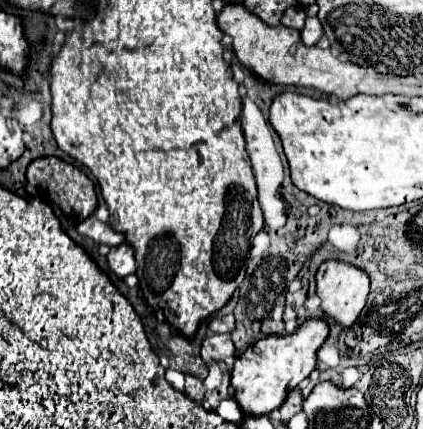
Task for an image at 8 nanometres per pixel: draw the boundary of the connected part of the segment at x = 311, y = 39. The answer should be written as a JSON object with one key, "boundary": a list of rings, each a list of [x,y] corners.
{"boundary":[[[306,17],[306,25],[302,29],[302,41],[304,45],[316,45],[322,37],[322,25],[314,17]]]}

